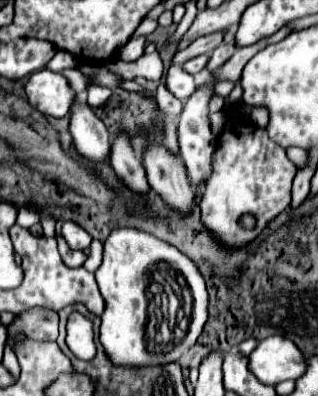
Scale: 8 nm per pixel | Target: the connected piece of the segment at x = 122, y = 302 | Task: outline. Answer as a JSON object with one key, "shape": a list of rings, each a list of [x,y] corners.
{"shape":[[[115,229],[107,241],[103,251],[103,263],[95,273],[99,291],[105,299],[103,323],[101,323],[101,343],[107,351],[107,357],[117,367],[151,367],[151,355],[159,355],[159,351],[151,351],[151,343],[147,343],[147,279],[143,279],[143,271],[151,267],[151,263],[171,263],[187,279],[191,287],[191,295],[195,295],[193,309],[209,309],[209,293],[199,267],[183,255],[177,247],[137,229]]]}

